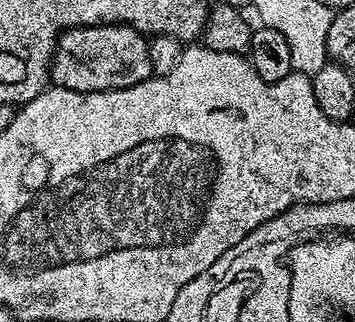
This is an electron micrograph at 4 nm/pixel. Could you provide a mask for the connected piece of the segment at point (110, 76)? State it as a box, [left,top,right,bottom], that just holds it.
[51,24,152,92]

